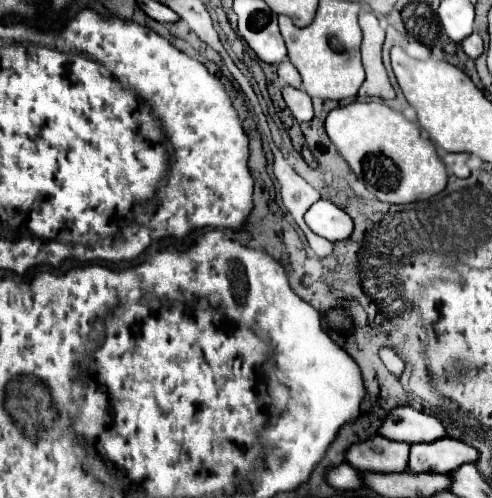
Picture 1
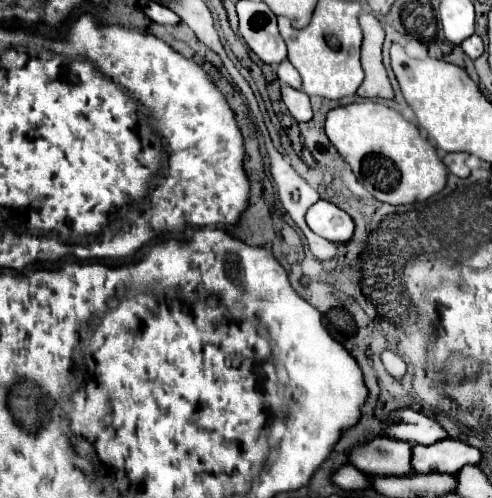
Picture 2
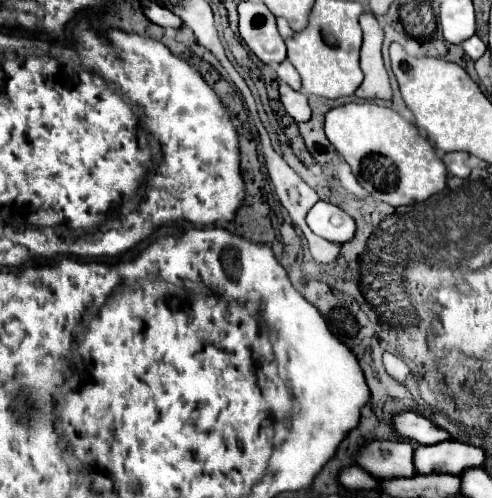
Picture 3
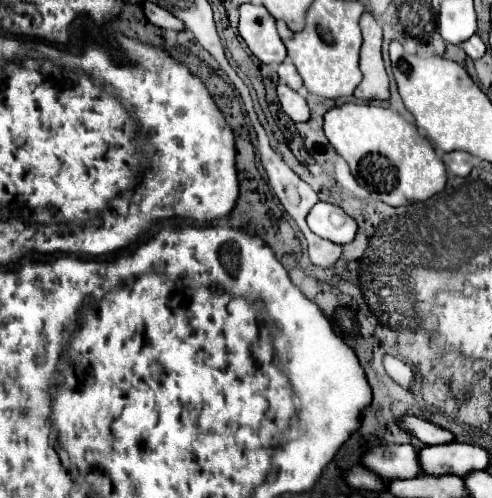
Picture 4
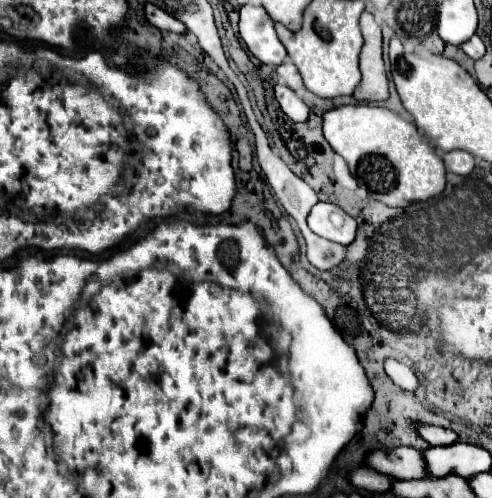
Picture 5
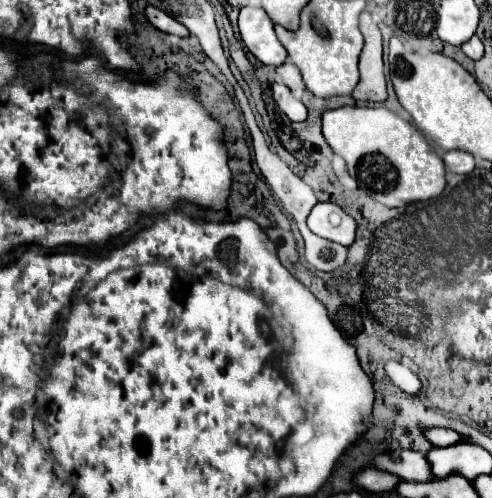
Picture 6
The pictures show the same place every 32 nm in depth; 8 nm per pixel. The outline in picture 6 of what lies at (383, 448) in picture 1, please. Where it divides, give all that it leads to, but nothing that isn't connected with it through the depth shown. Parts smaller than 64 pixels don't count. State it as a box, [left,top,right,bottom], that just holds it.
[374,450,434,482]

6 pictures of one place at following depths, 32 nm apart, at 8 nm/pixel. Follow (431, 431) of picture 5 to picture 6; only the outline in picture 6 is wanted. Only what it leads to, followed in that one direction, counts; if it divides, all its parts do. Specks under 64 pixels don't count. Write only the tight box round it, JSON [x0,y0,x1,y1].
[424,428,462,446]

